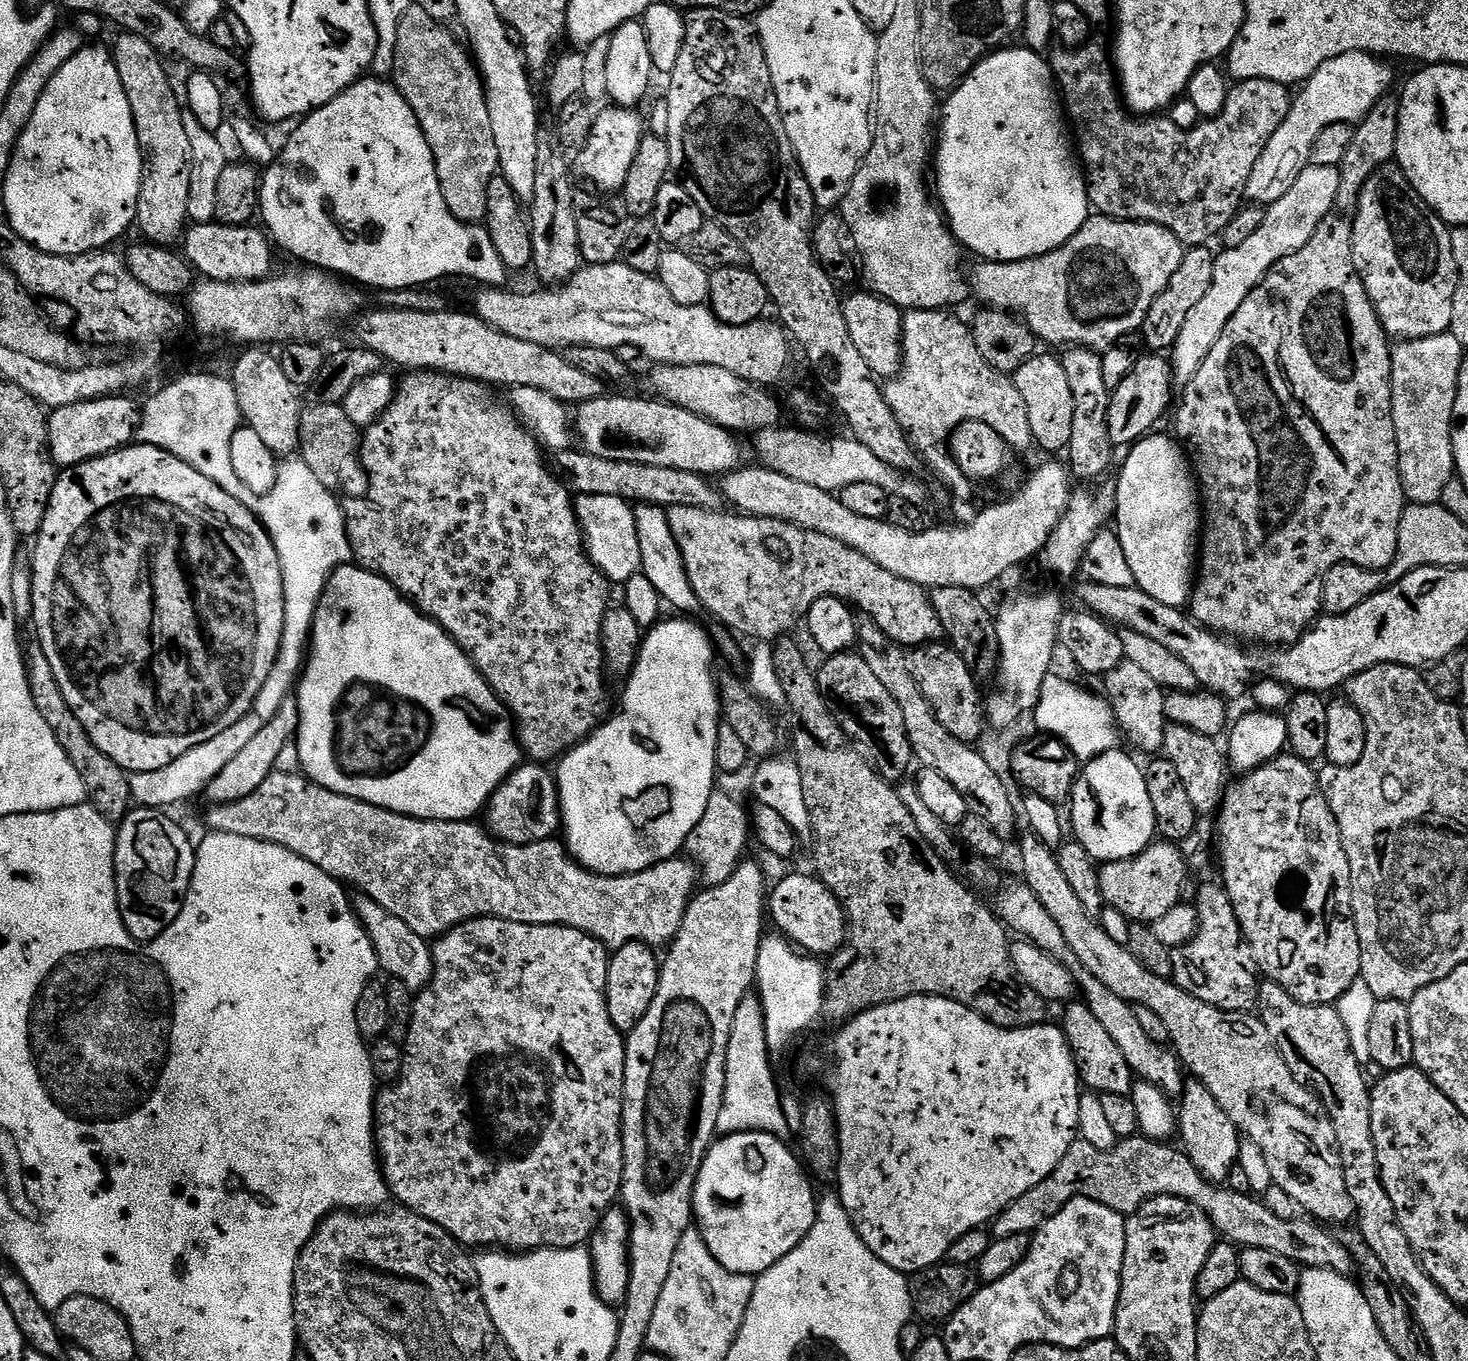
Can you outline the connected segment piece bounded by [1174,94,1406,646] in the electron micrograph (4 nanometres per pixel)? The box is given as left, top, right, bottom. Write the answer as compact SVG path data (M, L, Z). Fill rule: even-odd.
M1389 94L1384 96L1370 110L1370 114L1366 114L1364 119L1355 125L1356 133L1350 141L1350 147L1346 149L1346 158L1342 158L1340 163L1340 181L1338 182L1338 198L1334 198L1334 206L1332 212L1326 218L1322 218L1322 222L1318 226L1318 230L1314 230L1314 238L1310 238L1310 242L1306 242L1306 246L1302 246L1302 250L1298 250L1294 254L1290 254L1286 258L1282 258L1265 276L1264 281L1246 298L1246 302L1242 302L1242 306L1238 306L1238 314L1234 314L1234 318L1230 318L1230 322L1226 326L1226 330L1222 330L1222 338L1218 338L1218 342L1214 342L1214 346L1210 350L1210 354L1206 354L1206 362L1202 362L1202 366L1198 366L1198 374L1194 374L1194 378L1189 384L1183 385L1182 392L1184 397L1179 397L1176 412L1176 432L1174 436L1182 445L1193 469L1194 475L1198 481L1198 491L1202 497L1202 547L1198 552L1198 575L1194 580L1194 587L1190 597L1190 615L1197 624L1204 628L1208 628L1211 632L1218 632L1222 636L1235 638L1241 642L1247 642L1252 646L1287 646L1293 644L1295 640L1300 639L1313 624L1316 623L1321 615L1324 603L1322 602L1322 582L1326 578L1326 574L1334 566L1339 564L1357 564L1363 568L1388 568L1390 562L1394 562L1396 551L1398 550L1398 526L1402 522L1402 514L1406 507L1404 499L1404 491L1402 490L1402 478L1400 477L1400 463L1398 462L1398 446L1396 445L1396 435L1394 434L1394 418L1392 417L1392 348L1390 347L1390 337L1383 326L1380 325L1381 315L1376 305L1370 302L1370 298L1366 294L1366 286L1362 282L1362 278L1358 274L1358 270L1354 266L1354 254L1352 253L1352 221L1356 215L1358 206L1360 205L1360 195L1366 186L1366 182L1379 170L1379 168L1391 165L1396 154L1396 143L1398 142L1398 114L1400 113L1400 101L1395 95Z

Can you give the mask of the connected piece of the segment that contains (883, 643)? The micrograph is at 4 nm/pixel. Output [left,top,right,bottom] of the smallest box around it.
[855,614,1018,840]

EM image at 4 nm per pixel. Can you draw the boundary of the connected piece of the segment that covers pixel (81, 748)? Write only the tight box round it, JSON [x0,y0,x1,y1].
[26,642,134,822]

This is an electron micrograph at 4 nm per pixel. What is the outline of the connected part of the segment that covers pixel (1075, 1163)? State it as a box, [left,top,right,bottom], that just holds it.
[990,1134,1353,1277]

